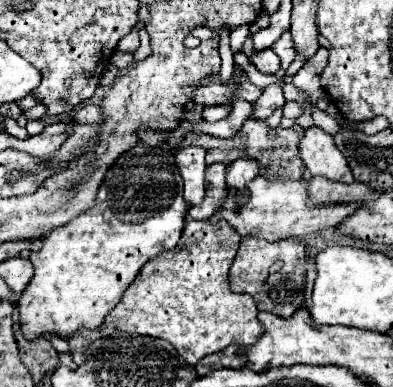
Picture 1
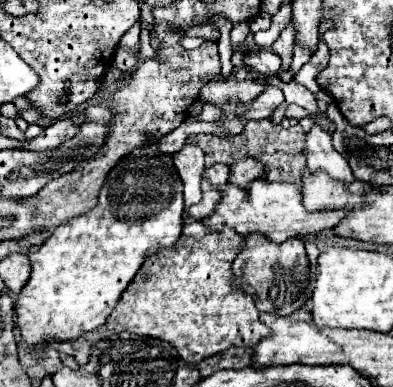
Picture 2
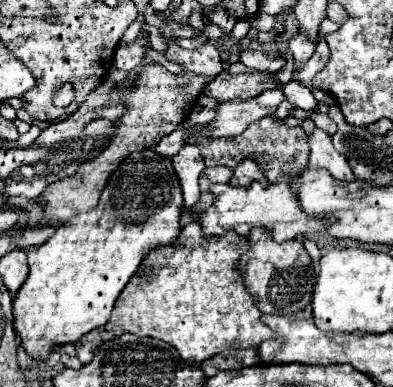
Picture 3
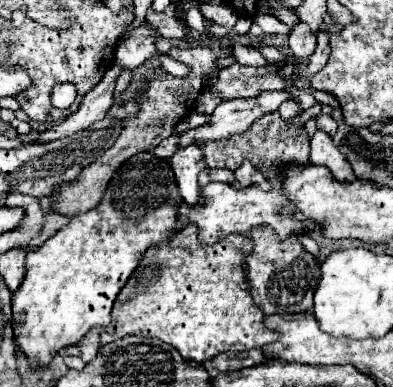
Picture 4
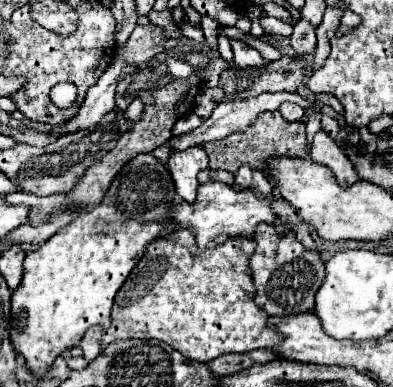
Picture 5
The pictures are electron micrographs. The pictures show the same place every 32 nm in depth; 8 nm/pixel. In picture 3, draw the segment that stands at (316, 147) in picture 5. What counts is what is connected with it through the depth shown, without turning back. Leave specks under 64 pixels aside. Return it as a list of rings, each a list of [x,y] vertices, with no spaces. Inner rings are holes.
[[[314,128],[314,132],[308,136],[308,144],[310,144],[308,168],[324,168],[336,180],[342,182],[352,182],[356,178],[348,166],[348,160],[344,160],[344,156],[340,156],[334,150],[330,134],[326,134],[320,128]]]

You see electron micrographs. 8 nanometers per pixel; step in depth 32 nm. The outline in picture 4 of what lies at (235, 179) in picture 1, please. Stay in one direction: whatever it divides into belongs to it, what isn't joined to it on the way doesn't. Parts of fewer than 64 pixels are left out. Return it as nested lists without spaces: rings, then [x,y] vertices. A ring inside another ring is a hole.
[[[246,160],[242,166],[236,168],[234,178],[236,178],[236,180],[234,180],[234,186],[238,186],[238,188],[250,186],[250,184],[258,184],[264,191],[272,189],[271,183],[264,178],[264,174],[262,174],[252,162],[248,162],[248,160]]]

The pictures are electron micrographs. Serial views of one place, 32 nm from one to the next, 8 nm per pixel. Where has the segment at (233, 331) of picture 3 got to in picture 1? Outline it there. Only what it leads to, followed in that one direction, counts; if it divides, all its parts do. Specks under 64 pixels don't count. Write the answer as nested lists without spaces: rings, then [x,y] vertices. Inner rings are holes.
[[[226,220],[188,222],[178,246],[144,264],[136,280],[124,292],[116,308],[106,316],[102,326],[94,330],[82,328],[80,332],[66,338],[72,360],[80,364],[84,360],[82,352],[92,340],[112,336],[114,332],[130,332],[168,340],[190,366],[194,366],[206,354],[224,350],[230,344],[254,344],[264,332],[264,326],[256,318],[256,302],[252,296],[234,294],[228,288],[228,272],[238,252],[240,240],[240,234],[228,226]]]

